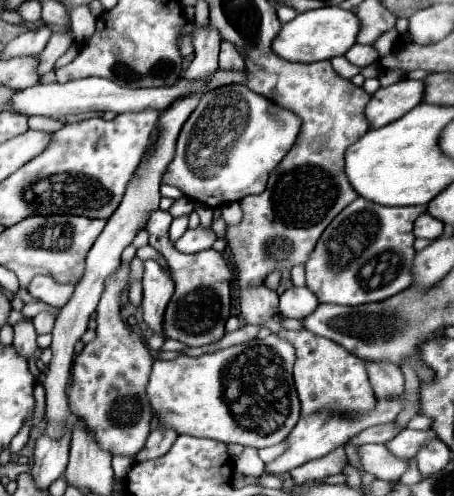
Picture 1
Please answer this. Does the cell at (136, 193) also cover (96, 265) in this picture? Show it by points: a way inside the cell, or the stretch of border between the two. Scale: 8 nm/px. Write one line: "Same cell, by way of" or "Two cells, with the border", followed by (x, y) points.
Same cell, by way of (124, 232)

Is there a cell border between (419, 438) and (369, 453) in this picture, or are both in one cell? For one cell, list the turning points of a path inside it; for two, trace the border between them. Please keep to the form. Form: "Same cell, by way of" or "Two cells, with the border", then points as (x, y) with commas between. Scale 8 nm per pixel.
Two cells, with the border (386, 444), (386, 447), (389, 448), (389, 450), (395, 456), (398, 456), (402, 459), (413, 460)

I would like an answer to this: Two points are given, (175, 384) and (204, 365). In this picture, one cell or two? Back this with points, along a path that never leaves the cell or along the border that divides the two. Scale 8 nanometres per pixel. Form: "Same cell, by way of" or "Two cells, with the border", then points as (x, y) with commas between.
Same cell, by way of (192, 381)

